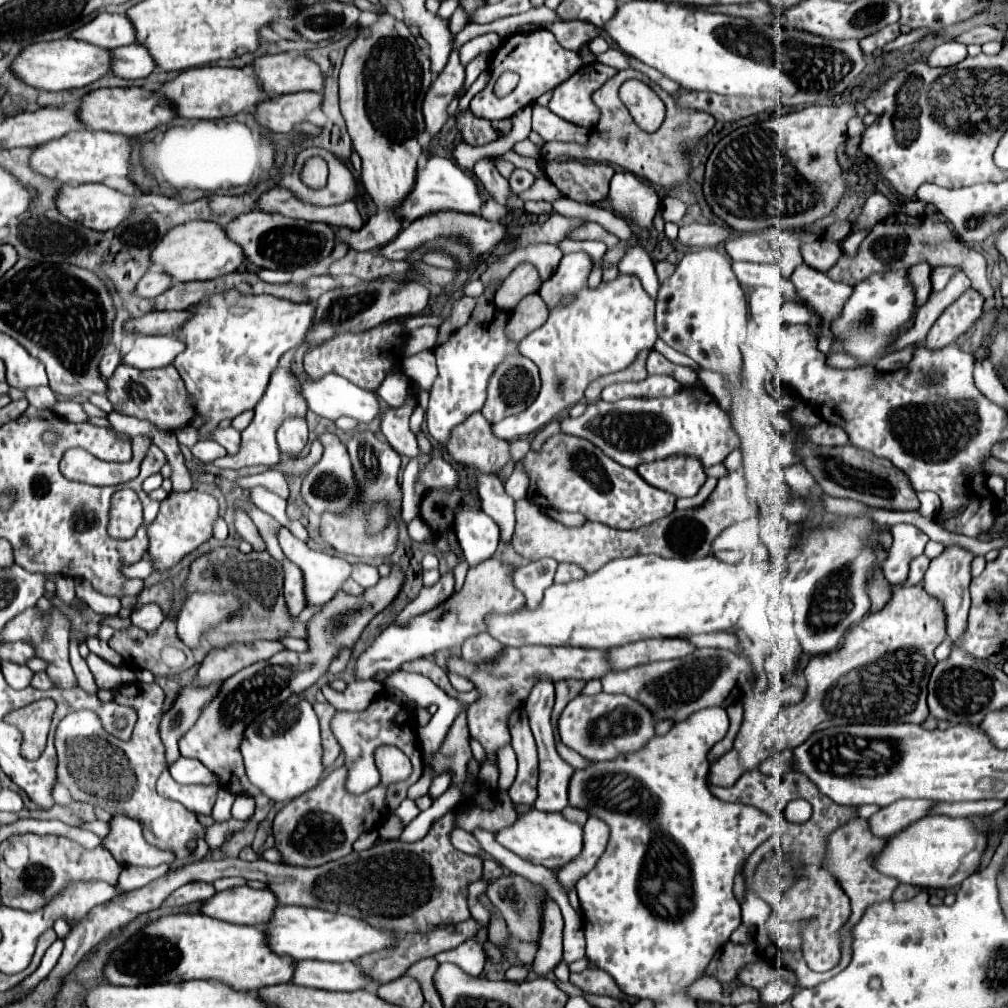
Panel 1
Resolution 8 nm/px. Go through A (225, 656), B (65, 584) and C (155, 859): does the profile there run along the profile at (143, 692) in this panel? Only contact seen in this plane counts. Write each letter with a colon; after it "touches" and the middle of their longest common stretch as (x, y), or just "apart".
A: apart
B: apart
C: touches (143, 834)

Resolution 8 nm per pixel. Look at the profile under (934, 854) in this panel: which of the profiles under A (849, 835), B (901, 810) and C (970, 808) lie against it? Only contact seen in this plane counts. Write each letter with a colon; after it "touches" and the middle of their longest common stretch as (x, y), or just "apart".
A: touches (879, 870)
B: touches (909, 826)
C: touches (949, 816)

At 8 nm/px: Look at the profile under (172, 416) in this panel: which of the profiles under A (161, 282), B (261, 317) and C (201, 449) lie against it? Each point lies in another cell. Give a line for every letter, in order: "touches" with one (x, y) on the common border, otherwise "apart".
A: apart
B: touches (180, 378)
C: apart

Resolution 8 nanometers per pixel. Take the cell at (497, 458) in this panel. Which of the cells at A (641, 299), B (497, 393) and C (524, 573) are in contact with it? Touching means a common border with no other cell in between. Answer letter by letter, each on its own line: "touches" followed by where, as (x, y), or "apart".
A: touches (497, 434)
B: touches (486, 417)
C: apart

